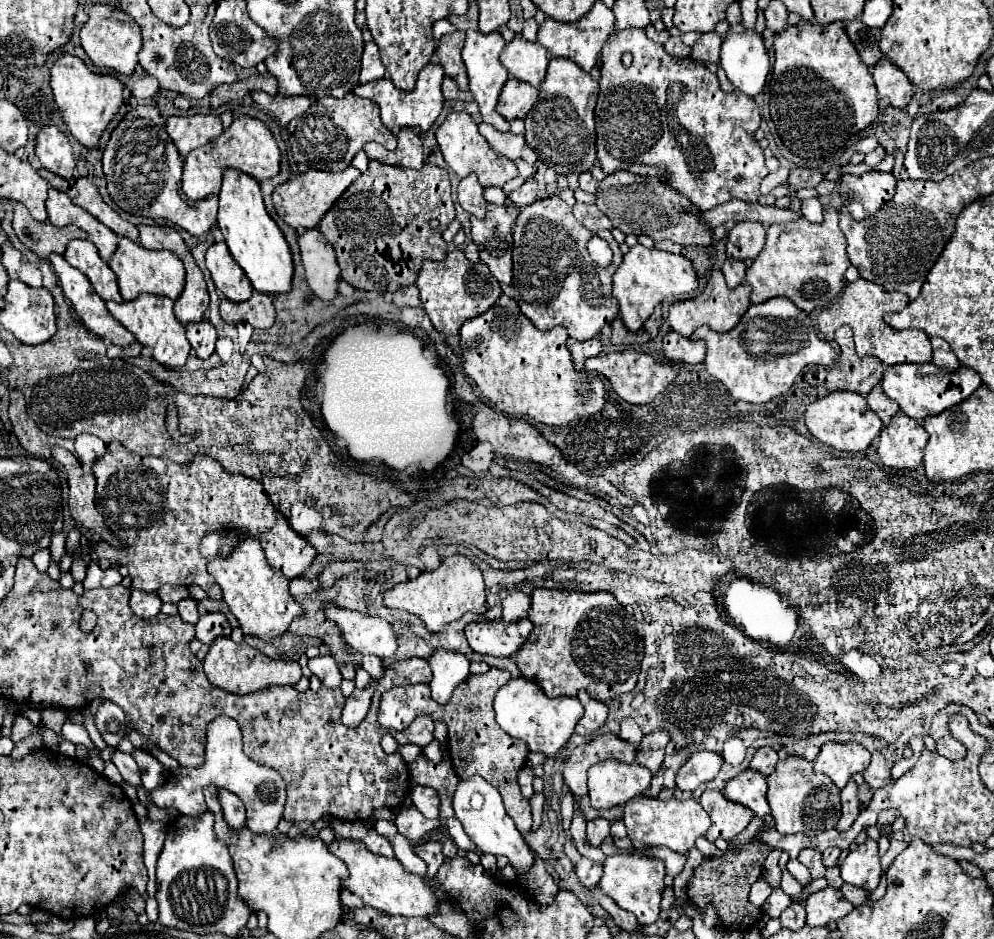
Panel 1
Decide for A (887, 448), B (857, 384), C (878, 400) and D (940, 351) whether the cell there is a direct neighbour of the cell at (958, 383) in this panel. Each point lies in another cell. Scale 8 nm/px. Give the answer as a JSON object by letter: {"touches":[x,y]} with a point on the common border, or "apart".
{"A":{"touches":[910,416]},"B":{"touches":[882,375]},"C":{"touches":[889,397]},"D":{"touches":[945,369]}}

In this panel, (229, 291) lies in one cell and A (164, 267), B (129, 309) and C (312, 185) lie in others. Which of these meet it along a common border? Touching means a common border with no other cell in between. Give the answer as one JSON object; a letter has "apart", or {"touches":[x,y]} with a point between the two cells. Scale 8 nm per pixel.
{"A":"apart","B":"apart","C":"apart"}

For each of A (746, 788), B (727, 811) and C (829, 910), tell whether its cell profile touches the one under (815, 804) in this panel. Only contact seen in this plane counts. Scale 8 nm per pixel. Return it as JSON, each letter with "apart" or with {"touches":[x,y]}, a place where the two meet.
{"A":{"touches":[766,796]},"B":"apart","C":"apart"}

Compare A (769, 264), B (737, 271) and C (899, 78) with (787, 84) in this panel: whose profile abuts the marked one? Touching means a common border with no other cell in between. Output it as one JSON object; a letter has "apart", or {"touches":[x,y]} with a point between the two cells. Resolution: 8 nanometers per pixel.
{"A":"apart","B":"apart","C":{"touches":[875,85]}}

